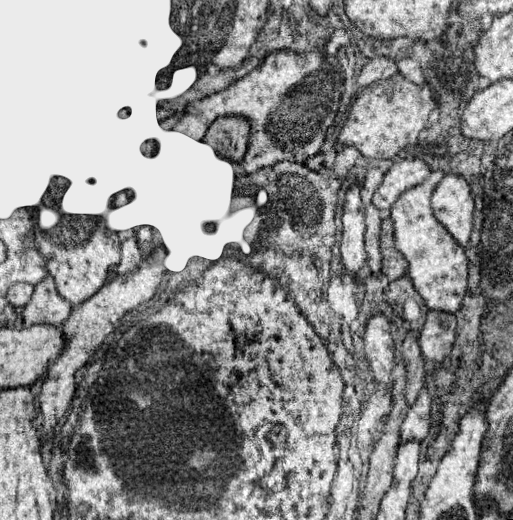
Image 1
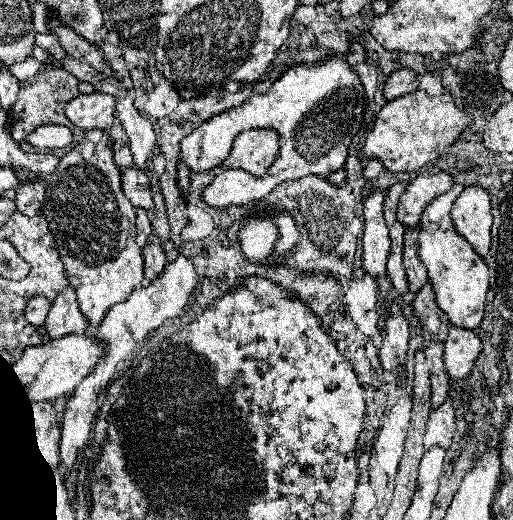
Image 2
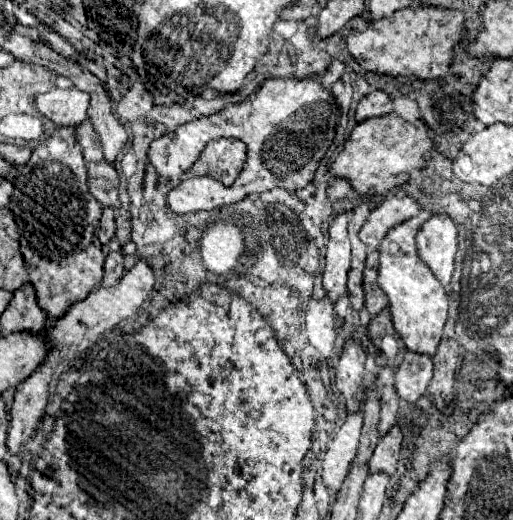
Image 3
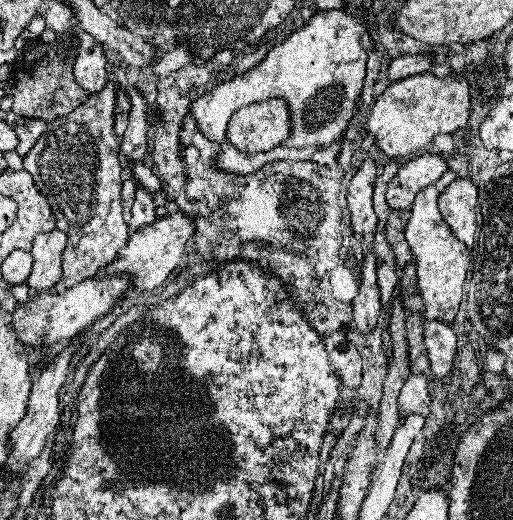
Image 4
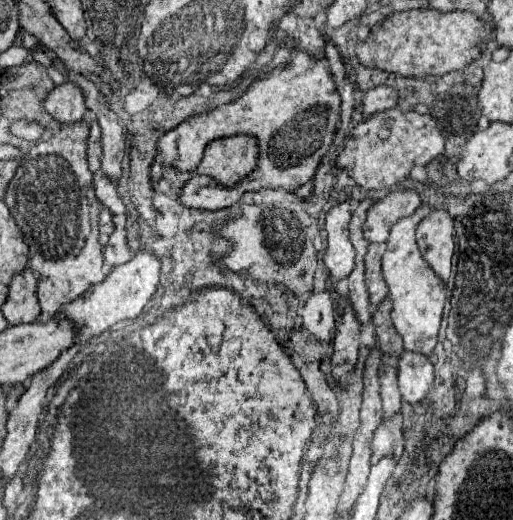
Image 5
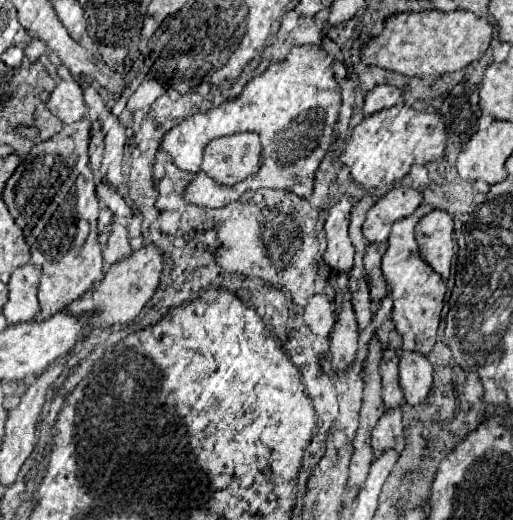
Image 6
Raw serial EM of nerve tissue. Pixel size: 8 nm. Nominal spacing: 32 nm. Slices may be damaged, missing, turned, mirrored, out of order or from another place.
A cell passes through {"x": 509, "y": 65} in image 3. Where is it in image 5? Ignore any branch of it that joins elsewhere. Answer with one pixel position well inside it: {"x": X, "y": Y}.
{"x": 499, "y": 99}

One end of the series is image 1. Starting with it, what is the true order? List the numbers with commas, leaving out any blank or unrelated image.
1, 3, 2, 5, 6, 4

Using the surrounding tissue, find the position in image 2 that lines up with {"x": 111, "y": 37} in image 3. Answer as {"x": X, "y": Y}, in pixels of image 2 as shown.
{"x": 131, "y": 39}

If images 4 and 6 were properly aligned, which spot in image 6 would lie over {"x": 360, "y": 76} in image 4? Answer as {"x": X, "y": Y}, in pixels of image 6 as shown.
{"x": 336, "y": 107}

